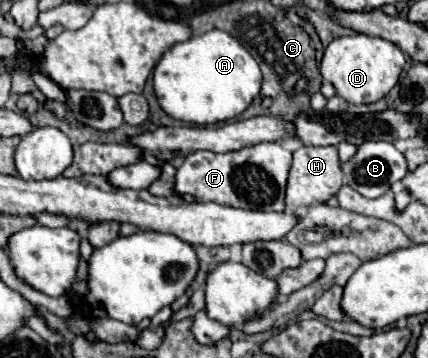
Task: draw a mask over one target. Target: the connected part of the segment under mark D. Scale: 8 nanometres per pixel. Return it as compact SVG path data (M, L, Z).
M355 34L337 38L325 48L321 76L335 86L337 96L345 98L349 104L361 106L381 100L399 82L405 62L405 54L393 42L367 34Z

